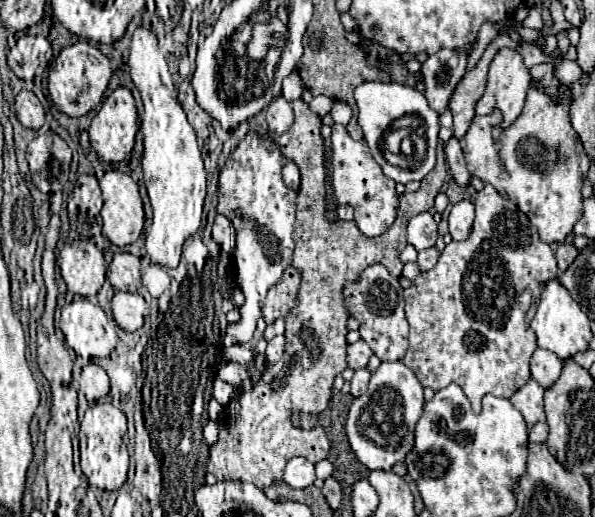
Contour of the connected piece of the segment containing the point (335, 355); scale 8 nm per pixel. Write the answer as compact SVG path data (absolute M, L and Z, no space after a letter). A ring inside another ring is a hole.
M293 100L291 104L293 104L293 110L295 110L295 122L277 142L281 154L287 160L293 160L299 166L299 172L301 172L301 186L299 186L299 192L297 192L297 222L295 222L295 230L293 230L295 254L293 254L293 262L291 262L301 272L301 288L299 288L299 296L297 296L295 308L285 318L287 350L285 350L283 358L277 364L267 366L265 374L253 386L249 396L245 394L245 396L233 400L233 402L229 402L223 408L223 414L219 416L219 428L221 428L219 442L215 446L211 446L211 458L209 458L209 466L207 466L207 470L217 480L251 482L251 484L255 484L261 490L265 486L269 486L273 480L281 480L283 478L285 464L293 456L305 456L313 464L317 464L319 460L327 458L329 440L325 436L325 430L319 424L313 426L313 428L301 428L297 418L301 414L319 414L319 412L323 412L327 408L329 400L331 400L333 378L347 368L347 362L345 362L347 326L345 324L347 324L349 312L343 308L343 284L347 284L347 280L355 280L355 276L359 276L359 272L367 264L375 264L375 262L385 264L385 268L389 268L391 276L395 276L395 278L401 276L403 262L399 260L399 252L407 246L407 222L413 216L417 216L419 212L433 208L433 200L435 200L437 192L441 190L445 174L447 174L445 152L443 152L445 142L439 140L435 168L421 180L421 186L419 186L417 192L411 192L411 194L405 192L405 194L399 196L399 214L397 214L395 222L391 224L391 228L387 232L383 232L381 236L369 238L369 236L361 234L361 230L357 228L355 220L349 220L349 222L347 220L339 220L335 224L327 222L327 218L325 218L325 196L327 196L327 188L325 188L325 150L323 150L323 138L319 134L321 118L317 114L313 114L309 110L309 104L305 104L303 100Z

